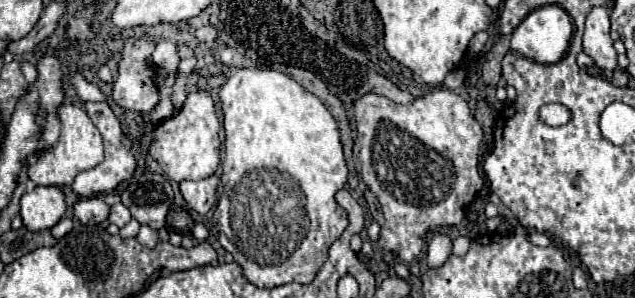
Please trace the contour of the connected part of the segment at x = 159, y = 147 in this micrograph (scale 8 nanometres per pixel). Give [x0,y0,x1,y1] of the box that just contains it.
[149,89,219,183]

